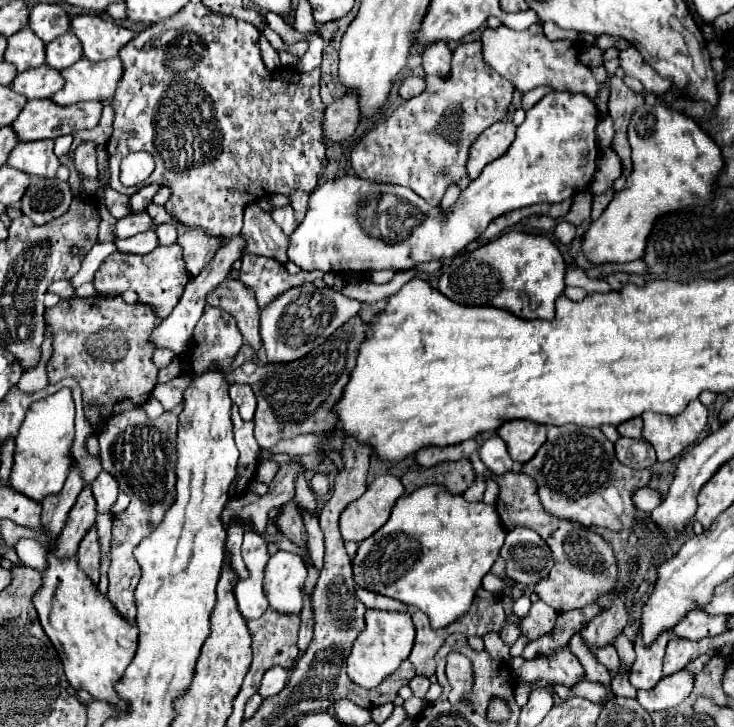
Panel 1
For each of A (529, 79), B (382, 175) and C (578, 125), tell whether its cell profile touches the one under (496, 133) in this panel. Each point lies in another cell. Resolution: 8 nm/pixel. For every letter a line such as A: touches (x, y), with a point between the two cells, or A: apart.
A: apart
B: touches (473, 142)
C: touches (498, 157)

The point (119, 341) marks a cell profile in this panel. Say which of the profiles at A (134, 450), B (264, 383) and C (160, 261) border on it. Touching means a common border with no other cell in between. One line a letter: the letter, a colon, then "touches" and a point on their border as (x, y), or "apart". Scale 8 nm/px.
A: touches (122, 412)
B: apart
C: touches (151, 307)

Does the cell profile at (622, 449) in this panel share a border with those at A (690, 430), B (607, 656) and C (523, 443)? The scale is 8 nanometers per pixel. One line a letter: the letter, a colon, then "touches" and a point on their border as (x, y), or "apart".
A: touches (652, 446)
B: apart
C: apart

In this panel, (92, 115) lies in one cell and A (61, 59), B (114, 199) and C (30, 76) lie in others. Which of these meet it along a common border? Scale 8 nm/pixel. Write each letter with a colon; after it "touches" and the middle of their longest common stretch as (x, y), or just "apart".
A: apart
B: apart
C: touches (38, 98)

